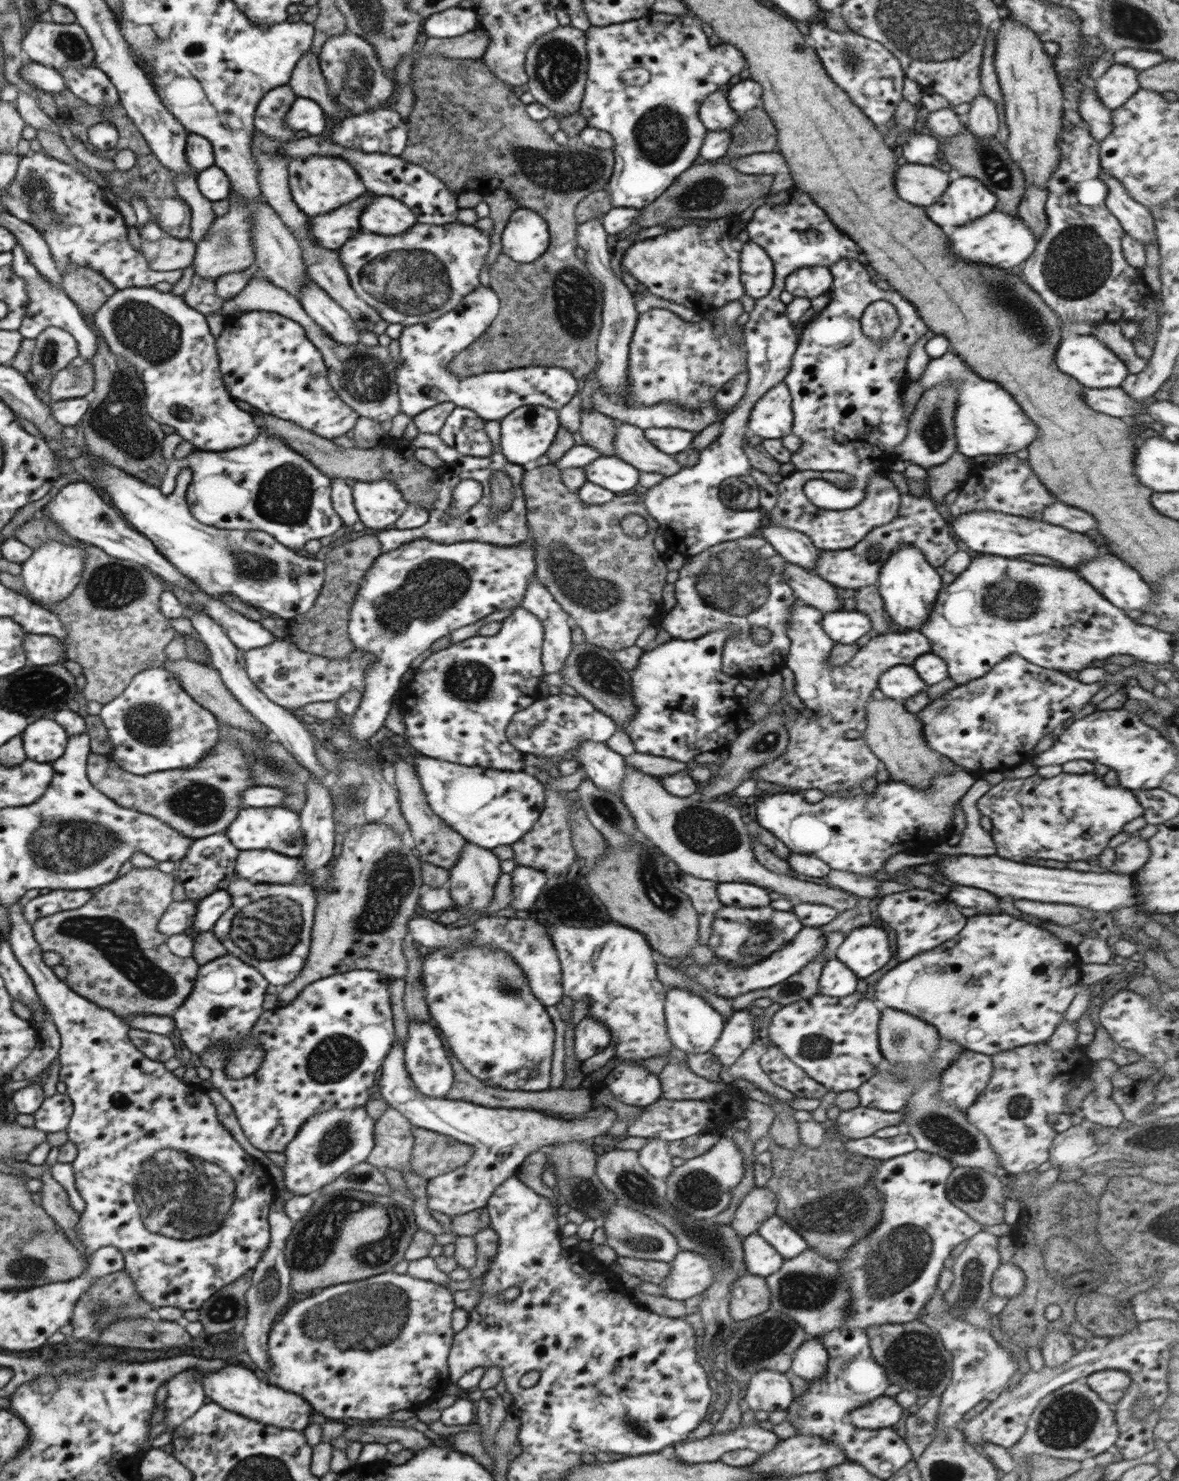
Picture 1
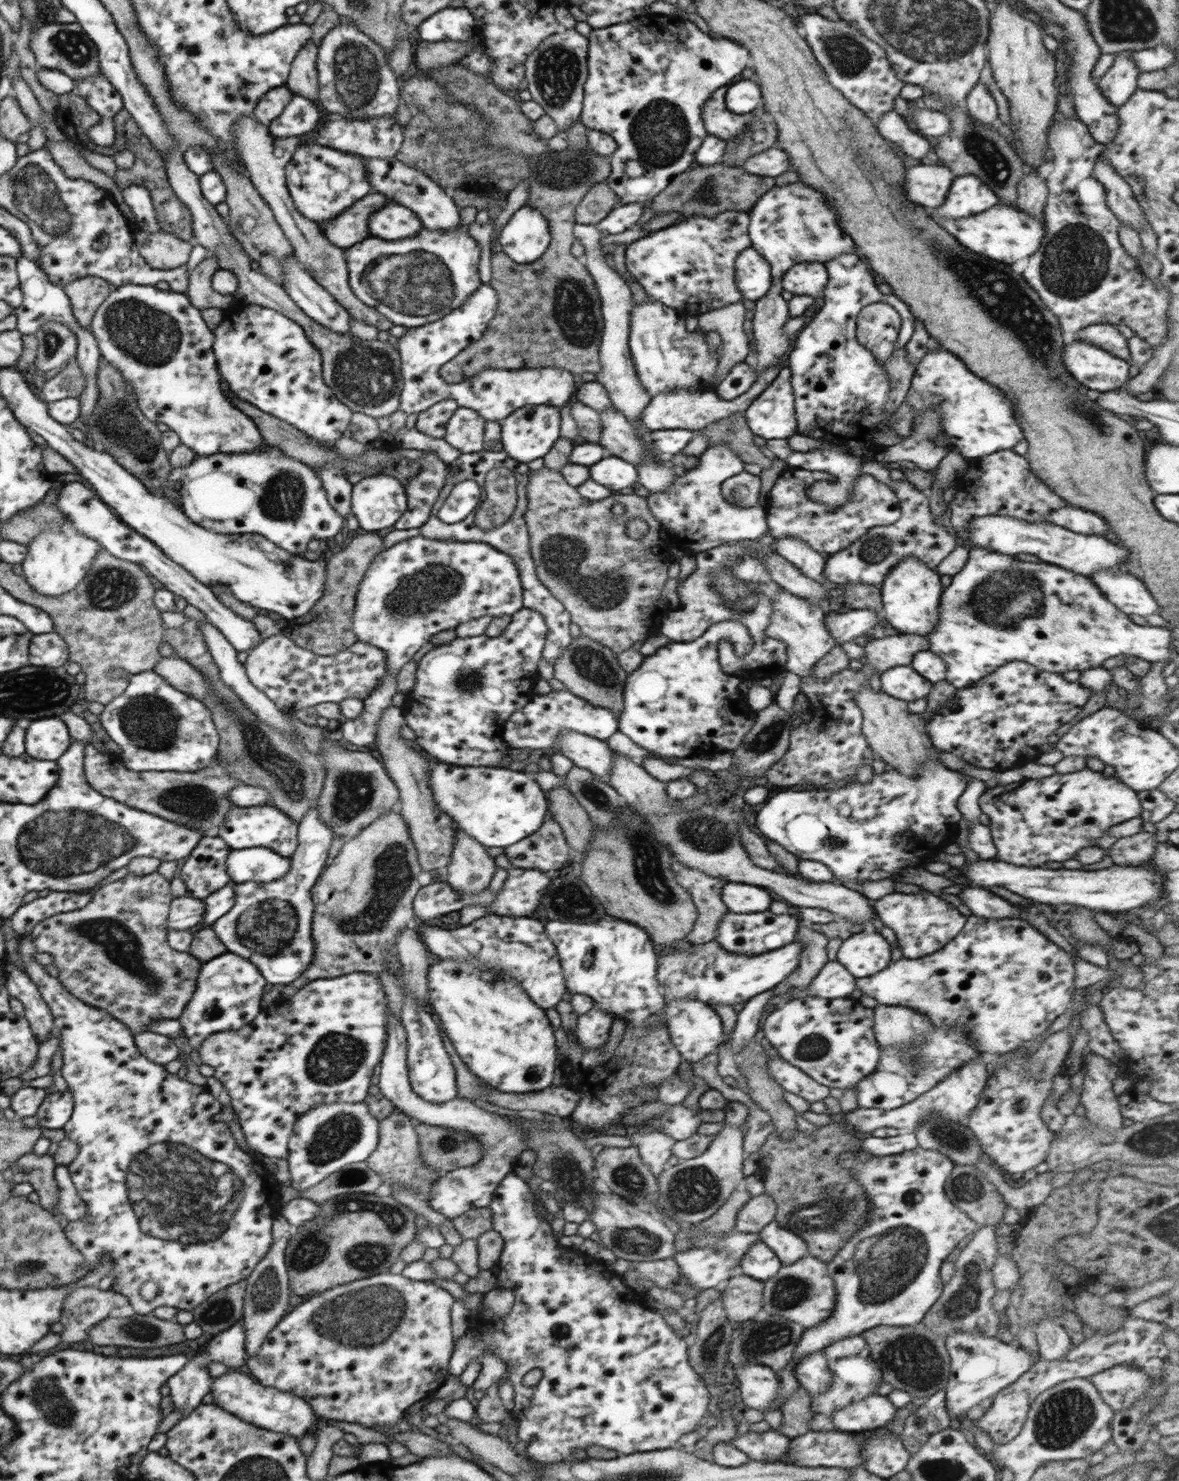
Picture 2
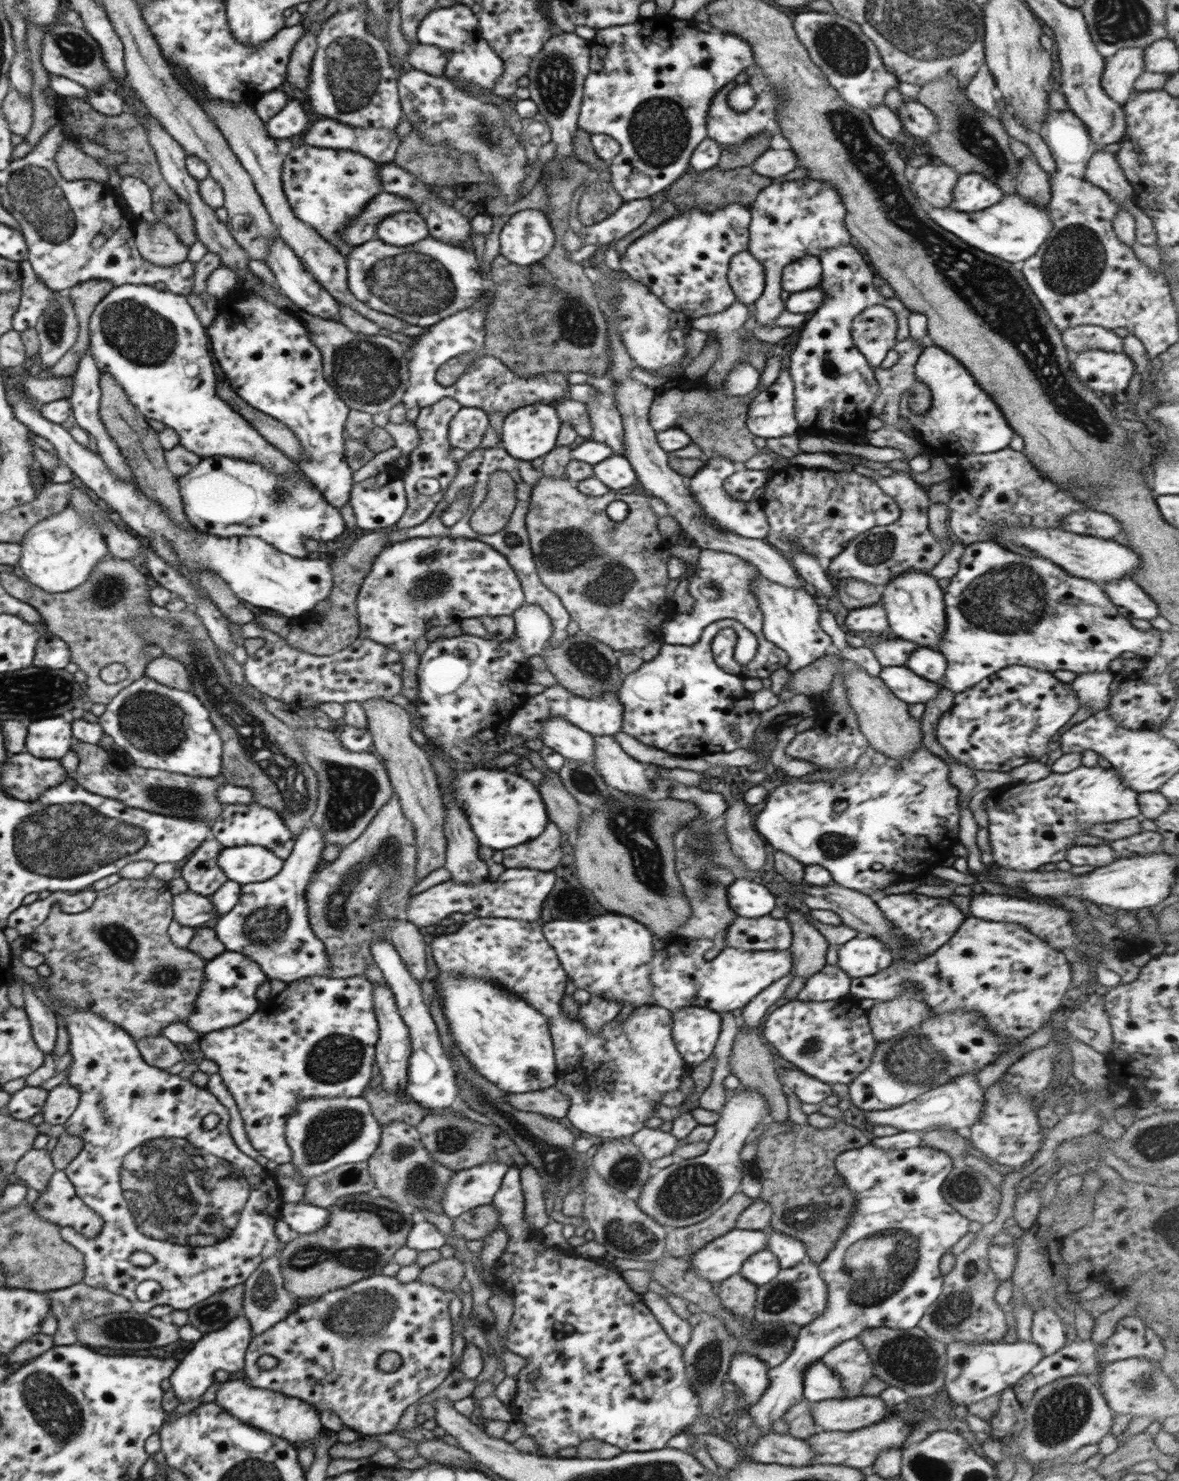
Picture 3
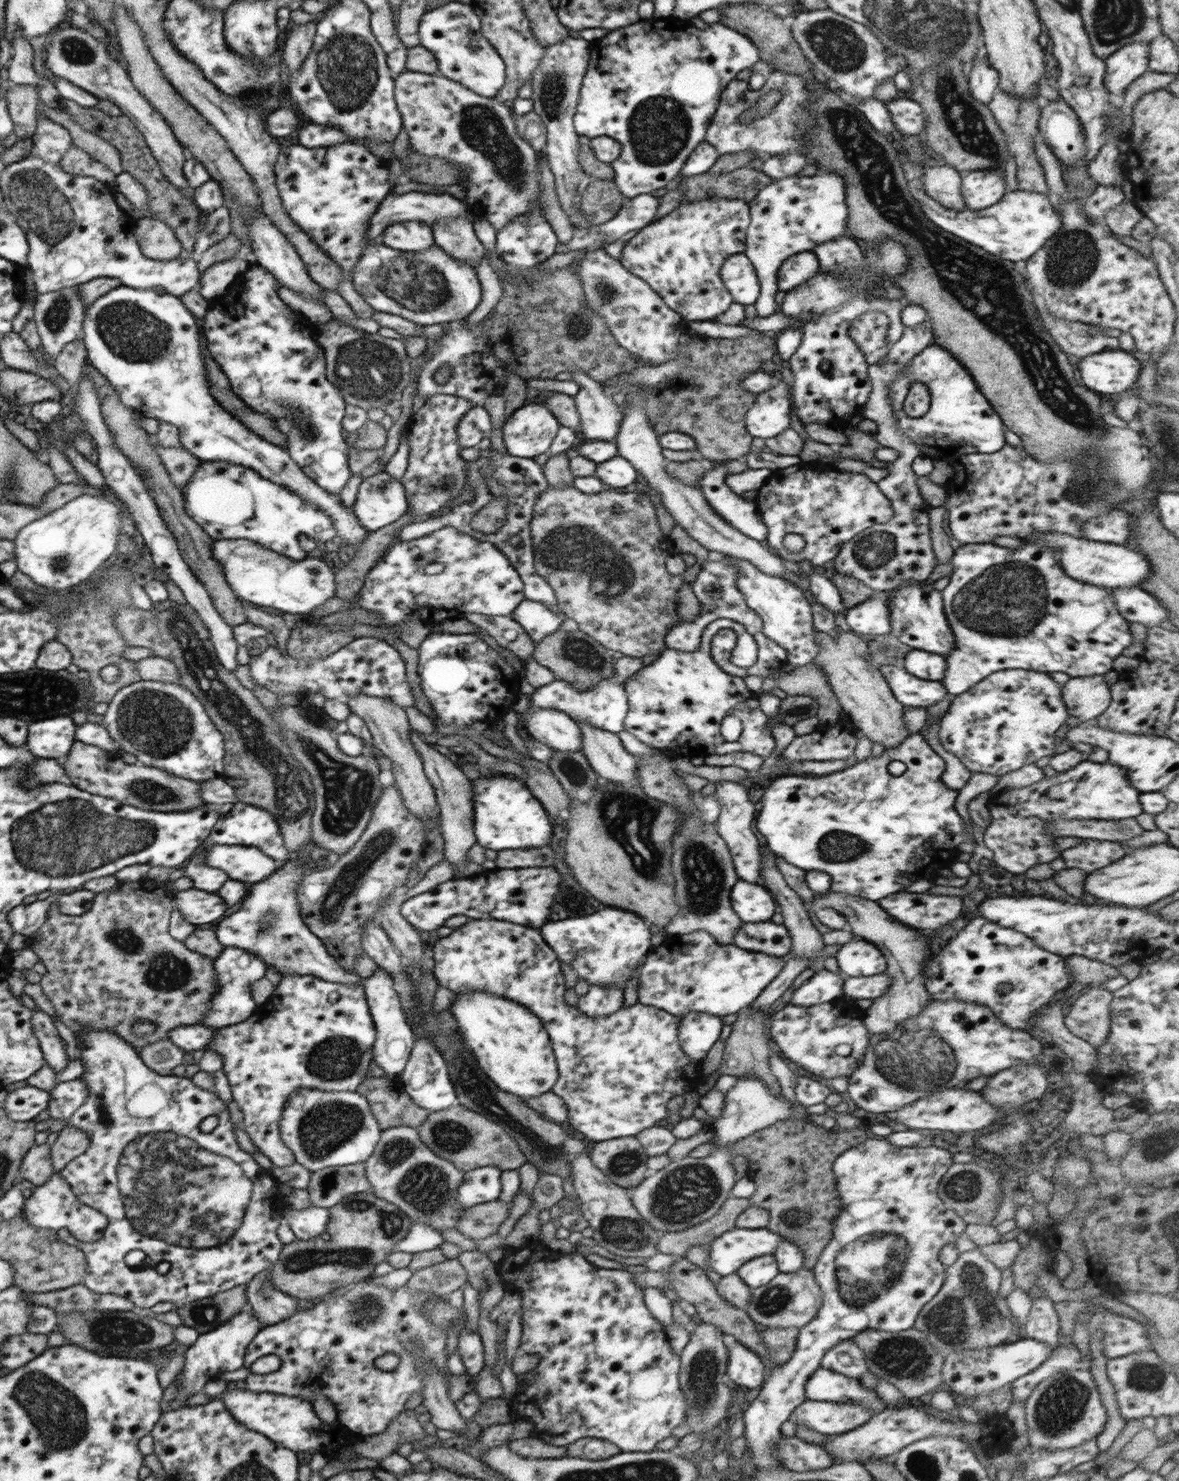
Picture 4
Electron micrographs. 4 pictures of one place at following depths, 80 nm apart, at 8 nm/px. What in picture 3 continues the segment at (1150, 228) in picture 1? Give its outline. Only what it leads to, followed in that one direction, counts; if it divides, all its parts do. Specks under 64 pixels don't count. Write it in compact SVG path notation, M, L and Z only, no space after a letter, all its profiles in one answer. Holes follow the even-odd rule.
M1104 151L1096 152L1096 154L1090 158L1088 168L1084 171L1084 174L1086 180L1105 190L1119 204L1120 211L1126 211L1122 204L1126 204L1126 200L1128 200L1130 196L1134 197L1133 185L1127 181L1123 170L1118 166L1118 160L1116 160L1115 154Z

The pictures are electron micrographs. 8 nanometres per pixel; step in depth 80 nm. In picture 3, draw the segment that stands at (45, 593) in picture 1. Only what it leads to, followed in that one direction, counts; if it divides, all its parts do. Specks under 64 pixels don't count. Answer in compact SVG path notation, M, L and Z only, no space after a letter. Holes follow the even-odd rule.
M68 507L30 528L19 544L22 556L18 566L25 579L50 594L77 589L88 580L96 565L110 554L100 528L82 513Z

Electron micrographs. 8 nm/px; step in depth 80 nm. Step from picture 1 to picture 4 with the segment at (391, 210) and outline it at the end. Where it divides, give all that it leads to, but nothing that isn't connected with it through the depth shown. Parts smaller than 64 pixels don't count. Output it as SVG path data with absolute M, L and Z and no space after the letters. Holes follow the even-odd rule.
M419 220L391 224L384 229L379 242L404 252L424 252L435 245L431 225Z

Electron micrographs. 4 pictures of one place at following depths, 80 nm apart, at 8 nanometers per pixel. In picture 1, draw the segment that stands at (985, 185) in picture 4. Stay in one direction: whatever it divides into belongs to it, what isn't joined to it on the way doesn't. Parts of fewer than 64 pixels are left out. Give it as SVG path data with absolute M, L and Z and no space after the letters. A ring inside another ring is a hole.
M954 175L938 202L926 207L926 214L938 226L948 230L950 226L962 226L965 222L969 223L974 221L975 218L983 217L995 209L996 203L997 196L992 194L992 191L988 190L983 182L980 182L977 178Z

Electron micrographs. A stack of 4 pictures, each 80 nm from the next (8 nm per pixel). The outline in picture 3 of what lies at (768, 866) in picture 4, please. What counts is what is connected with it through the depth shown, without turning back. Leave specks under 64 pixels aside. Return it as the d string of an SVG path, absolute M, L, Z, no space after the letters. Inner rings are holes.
M788 894L786 898L790 902L783 903L786 908L784 918L790 923L793 934L789 948L793 958L793 969L790 973L792 980L796 977L808 979L827 964L826 955L830 944L826 937L811 925L806 910L797 904L793 894Z

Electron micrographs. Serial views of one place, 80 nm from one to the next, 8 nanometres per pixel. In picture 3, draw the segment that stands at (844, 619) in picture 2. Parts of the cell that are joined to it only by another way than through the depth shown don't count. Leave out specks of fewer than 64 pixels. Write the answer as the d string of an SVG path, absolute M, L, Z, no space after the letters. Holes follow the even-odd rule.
M882 602L857 609L849 609L844 620L848 634L851 632L879 632L887 636L889 622Z

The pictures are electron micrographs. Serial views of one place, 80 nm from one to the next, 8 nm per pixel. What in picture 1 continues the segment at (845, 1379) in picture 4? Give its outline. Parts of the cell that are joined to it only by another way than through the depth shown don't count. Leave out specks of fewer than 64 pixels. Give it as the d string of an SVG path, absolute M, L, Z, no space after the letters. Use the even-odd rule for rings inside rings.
M808 1337L794 1352L790 1369L796 1376L811 1384L825 1375L828 1357L822 1341Z

